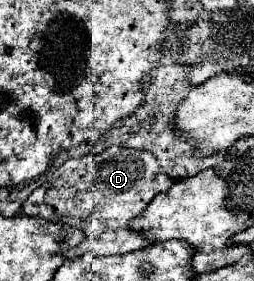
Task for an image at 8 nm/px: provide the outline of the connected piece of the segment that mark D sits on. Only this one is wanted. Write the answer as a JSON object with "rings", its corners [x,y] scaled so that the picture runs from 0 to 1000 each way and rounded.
{"rings":[[[437,520],[398,548],[280,562],[217,598],[193,641],[130,676],[122,698],[91,719],[83,762],[154,769],[193,790],[264,797],[319,819],[335,847],[311,875],[264,890],[264,904],[248,897],[264,918],[295,918],[343,897],[382,911],[500,904],[594,868],[571,840],[516,826],[500,790],[555,762],[626,683],[665,676],[673,655],[681,633],[634,605],[594,541]]]}

